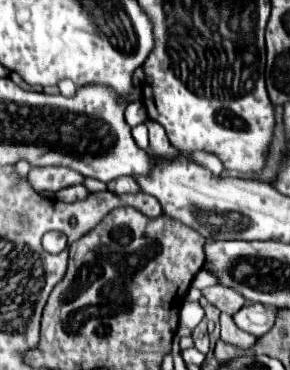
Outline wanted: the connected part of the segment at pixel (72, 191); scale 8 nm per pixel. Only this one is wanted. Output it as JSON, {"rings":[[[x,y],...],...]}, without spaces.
{"rings":[[[70,186],[70,188],[62,188],[60,192],[56,192],[56,198],[62,202],[78,202],[88,198],[88,190],[84,186]]]}

